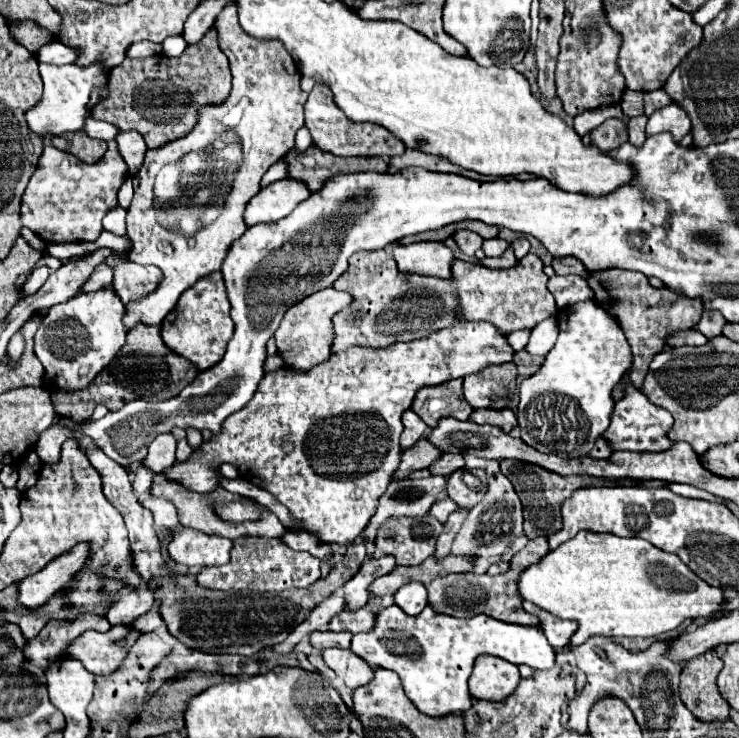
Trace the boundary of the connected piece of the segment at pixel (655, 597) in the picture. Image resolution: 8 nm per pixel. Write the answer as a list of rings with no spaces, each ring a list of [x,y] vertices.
[[[580,531],[574,539],[562,543],[560,547],[556,547],[554,551],[548,551],[538,563],[526,567],[526,571],[522,571],[522,577],[518,579],[518,591],[522,595],[524,601],[530,601],[534,605],[538,605],[540,609],[548,611],[550,615],[554,617],[560,617],[560,619],[572,619],[578,623],[578,630],[570,639],[569,647],[576,647],[581,645],[592,635],[606,636],[606,637],[656,637],[664,631],[670,631],[670,629],[676,629],[682,625],[684,619],[698,619],[698,617],[706,617],[706,619],[714,619],[720,609],[722,609],[722,589],[720,587],[712,587],[708,585],[706,581],[702,581],[698,575],[694,575],[682,561],[678,555],[674,553],[666,553],[658,547],[654,547],[652,543],[644,541],[644,539],[638,539],[638,537],[630,537],[630,539],[624,539],[624,537],[618,537],[618,535],[610,535],[610,533],[592,533],[592,531]]]

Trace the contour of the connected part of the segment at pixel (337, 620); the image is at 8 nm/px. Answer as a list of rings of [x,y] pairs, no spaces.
[[[356,609],[356,611],[340,611],[334,615],[328,623],[330,631],[350,631],[350,633],[360,633],[360,631],[370,631],[374,625],[374,613],[366,609]]]

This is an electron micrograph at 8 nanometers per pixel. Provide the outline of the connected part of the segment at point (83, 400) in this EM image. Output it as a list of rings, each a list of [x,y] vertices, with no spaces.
[[[138,323],[134,331],[128,331],[124,349],[118,351],[118,355],[110,361],[110,365],[104,371],[100,371],[88,387],[78,389],[78,391],[52,389],[52,403],[58,415],[68,415],[80,421],[80,419],[90,417],[94,411],[94,405],[98,403],[104,403],[110,411],[116,411],[118,407],[134,399],[148,399],[148,401],[170,399],[188,385],[188,377],[192,383],[198,373],[200,371],[194,369],[194,363],[188,363],[188,359],[182,355],[180,357],[174,355],[174,351],[170,351],[162,343],[160,325]]]

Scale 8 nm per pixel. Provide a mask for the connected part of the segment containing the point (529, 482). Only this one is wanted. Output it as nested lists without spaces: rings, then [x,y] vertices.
[[[502,459],[500,461],[502,473],[514,483],[516,493],[522,499],[524,505],[524,533],[534,539],[540,535],[552,535],[562,527],[562,503],[566,501],[568,495],[572,495],[578,487],[590,487],[590,485],[616,485],[616,481],[606,481],[606,479],[586,479],[584,475],[572,475],[572,477],[562,477],[552,471],[544,471],[544,467],[534,467],[532,463],[522,463],[522,461],[512,461],[512,459]]]

